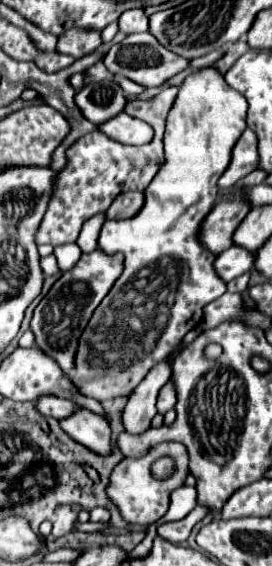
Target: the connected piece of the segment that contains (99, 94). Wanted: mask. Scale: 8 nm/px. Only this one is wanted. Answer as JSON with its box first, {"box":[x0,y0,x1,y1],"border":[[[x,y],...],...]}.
{"box":[75,81,127,125],"border":[[[115,81],[89,83],[75,93],[75,105],[81,109],[83,117],[95,125],[105,123],[123,111],[125,103],[127,97]]]}

